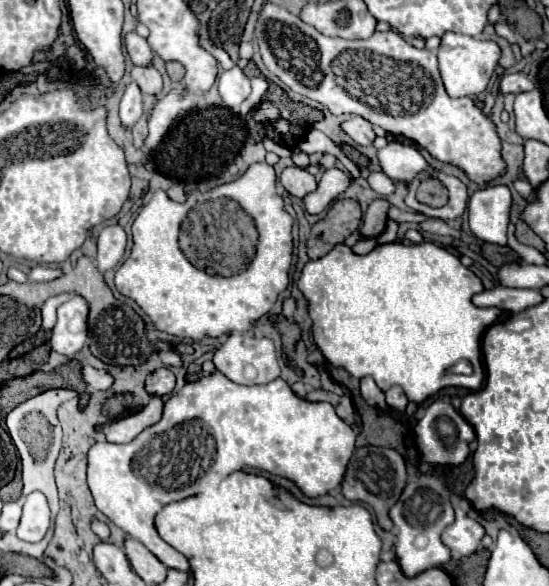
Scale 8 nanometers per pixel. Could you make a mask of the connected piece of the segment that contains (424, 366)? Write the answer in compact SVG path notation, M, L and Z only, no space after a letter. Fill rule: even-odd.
M342 242L342 244L336 244L326 256L322 256L318 260L306 262L306 266L302 270L302 276L298 280L298 290L308 300L308 314L310 314L310 320L312 320L314 342L316 342L318 350L322 352L322 356L326 358L326 362L332 364L334 368L344 368L354 378L372 376L380 390L388 390L392 384L398 384L398 386L402 386L402 390L408 396L408 400L410 402L416 402L416 404L424 402L426 398L430 398L432 394L436 394L438 390L442 390L446 386L458 386L458 388L468 388L468 390L478 390L482 386L482 382L484 382L484 368L482 368L482 354L478 354L480 340L482 340L486 328L490 324L494 324L496 318L502 314L502 310L500 308L478 308L478 306L472 304L472 296L478 294L478 292L482 292L484 286L482 286L480 278L472 270L468 270L466 266L462 266L460 260L454 254L450 254L448 250L444 250L444 248L440 248L440 246L432 244L432 242L422 242L422 244L390 242L390 244L378 244L372 252L360 256L360 254L354 254L352 248L348 248ZM462 358L466 358L466 360L472 362L474 372L470 376L464 376L464 374L446 374L446 368L450 368L452 364L456 364Z

